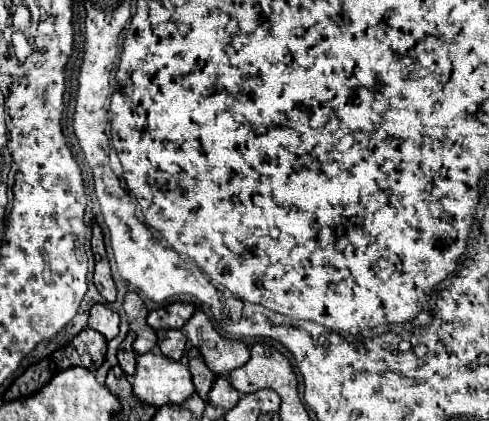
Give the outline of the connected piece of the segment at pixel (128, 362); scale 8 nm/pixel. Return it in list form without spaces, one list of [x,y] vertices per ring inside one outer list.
[[[128,332],[128,336],[124,338],[124,342],[118,348],[118,364],[122,366],[122,370],[126,374],[134,374],[136,368],[136,354],[132,350],[132,342],[134,342],[134,332]]]

